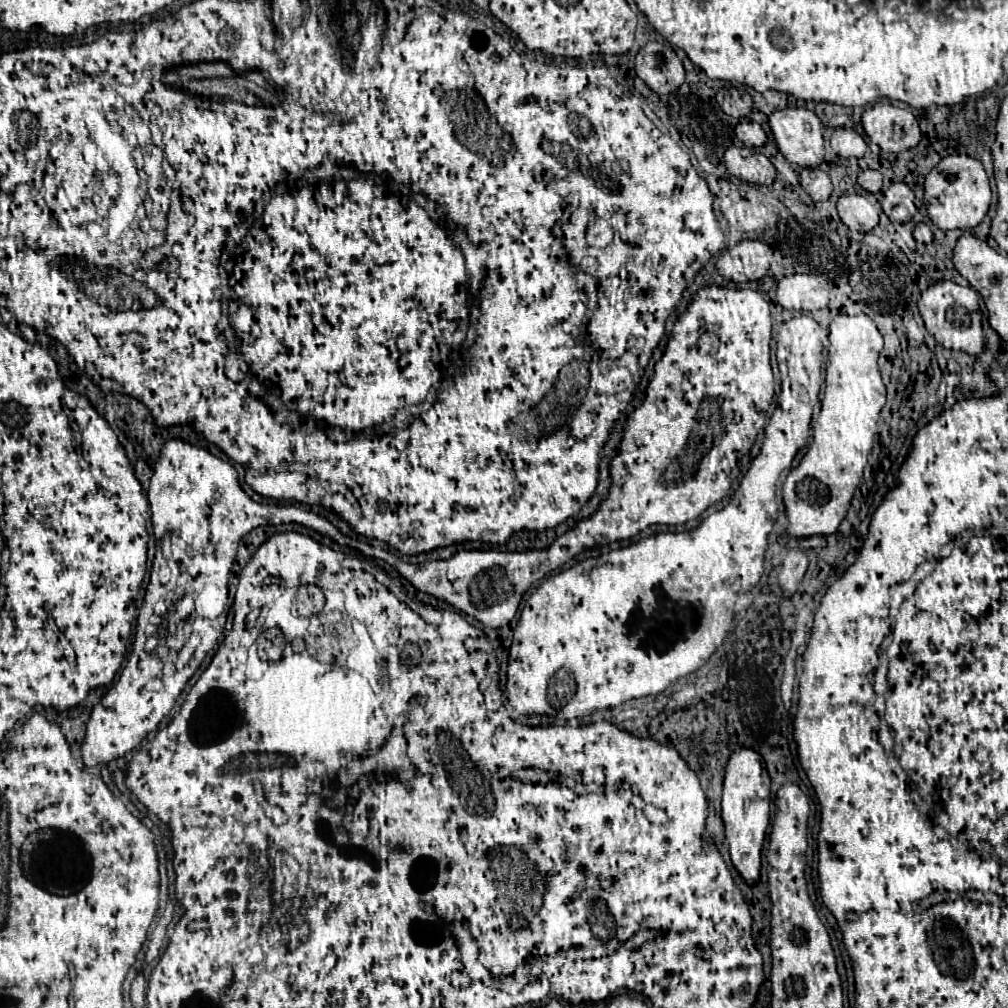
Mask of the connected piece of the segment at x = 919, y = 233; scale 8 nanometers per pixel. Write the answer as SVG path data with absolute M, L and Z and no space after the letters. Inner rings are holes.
M918 223L916 227L914 227L914 239L918 241L918 243L932 243L932 231L930 231L930 227L926 225L926 223Z

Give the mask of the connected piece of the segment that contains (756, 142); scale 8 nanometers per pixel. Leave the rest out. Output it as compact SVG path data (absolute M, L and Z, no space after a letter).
M740 121L736 125L736 137L746 145L746 147L762 147L766 143L766 133L764 129L754 123L754 121Z

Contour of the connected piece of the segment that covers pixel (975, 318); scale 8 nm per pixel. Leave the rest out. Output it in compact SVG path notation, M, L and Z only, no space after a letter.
M940 281L922 293L918 309L926 323L928 333L942 347L964 351L968 355L978 355L984 351L986 335L982 331L982 323L980 323L980 315L978 315L980 295L972 287L962 287L952 281Z

